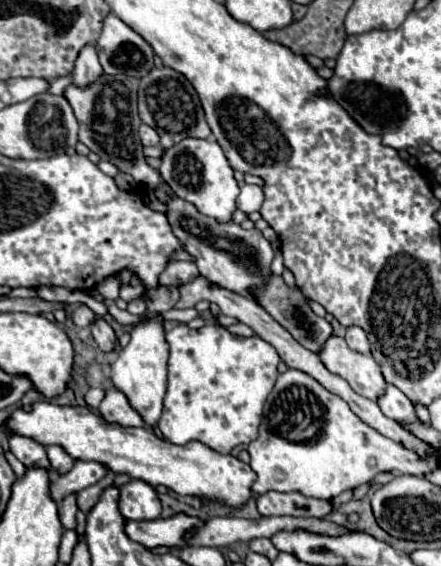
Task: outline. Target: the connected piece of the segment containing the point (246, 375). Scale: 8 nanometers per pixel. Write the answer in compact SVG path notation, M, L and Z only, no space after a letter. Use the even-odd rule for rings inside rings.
M210 322L198 330L192 330L186 324L178 324L166 334L166 340L170 344L168 386L164 396L164 412L158 420L158 428L164 438L172 444L186 444L198 440L222 454L228 454L238 444L250 444L252 440L256 440L266 396L270 394L278 378L278 352L274 352L274 348L258 336L234 336L226 328Z

